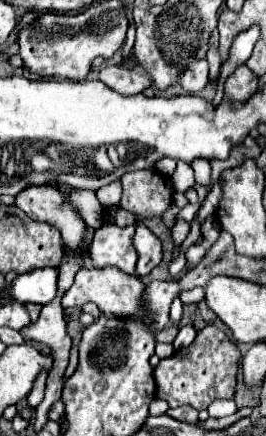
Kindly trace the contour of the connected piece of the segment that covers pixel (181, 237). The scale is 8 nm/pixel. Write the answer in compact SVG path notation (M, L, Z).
M176 221L175 225L173 225L173 229L171 229L171 233L173 233L173 241L175 241L175 249L173 249L173 257L171 257L171 259L177 259L179 253L181 253L181 245L183 245L183 241L185 241L187 233L189 233L189 223Z

